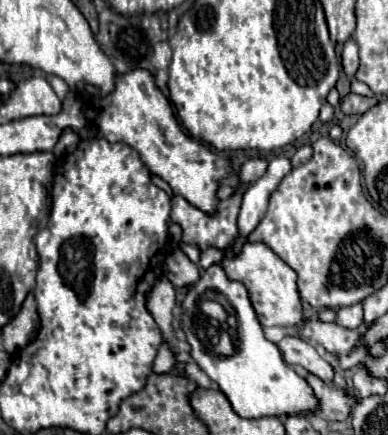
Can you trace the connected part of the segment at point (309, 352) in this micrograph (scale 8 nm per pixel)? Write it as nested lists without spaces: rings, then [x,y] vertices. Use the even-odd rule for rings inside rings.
[[[286,336],[286,338],[282,338],[278,342],[278,348],[282,350],[286,364],[302,366],[310,374],[322,378],[324,382],[332,382],[332,376],[334,376],[332,366],[310,344],[306,344],[304,340],[300,340],[296,336]]]

